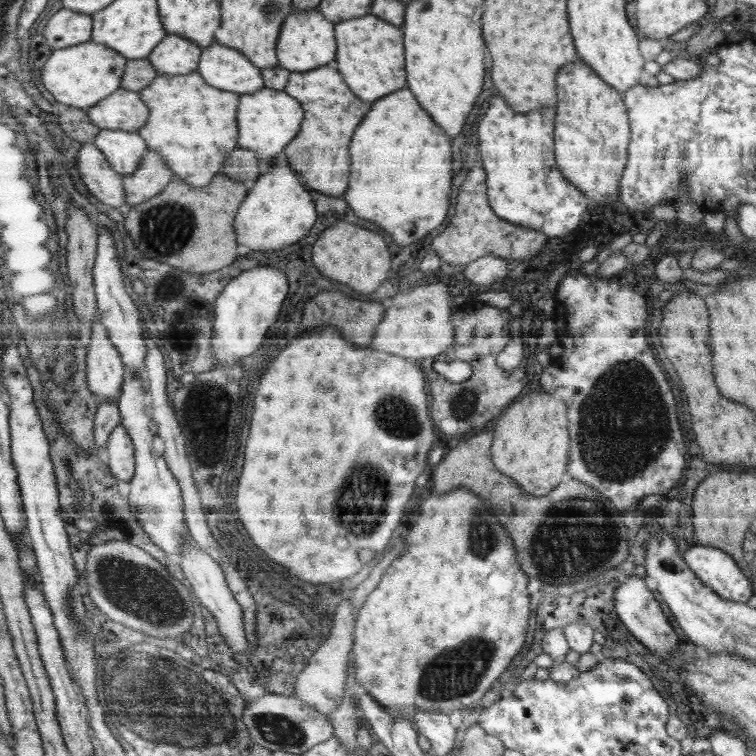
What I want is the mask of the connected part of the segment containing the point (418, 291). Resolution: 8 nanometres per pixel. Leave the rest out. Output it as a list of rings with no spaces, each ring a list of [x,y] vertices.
[[[446,284],[422,285],[416,288],[402,288],[400,294],[390,298],[387,316],[376,331],[372,346],[382,352],[390,352],[394,356],[404,356],[406,360],[421,361],[422,359],[442,355],[454,342],[455,325],[451,323],[452,294]]]

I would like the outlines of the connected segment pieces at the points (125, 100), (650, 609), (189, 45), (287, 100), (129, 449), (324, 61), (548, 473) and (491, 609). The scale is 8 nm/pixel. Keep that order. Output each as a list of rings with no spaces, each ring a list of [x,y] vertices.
[[[125,88],[88,111],[96,126],[108,130],[139,132],[151,119],[151,108],[144,102],[141,93]]]
[[[633,574],[621,580],[620,588],[617,588],[614,593],[614,602],[616,614],[620,616],[620,620],[624,626],[634,634],[634,638],[638,642],[642,642],[648,650],[654,650],[652,654],[660,656],[662,660],[668,660],[678,646],[678,636],[674,632],[674,628],[670,626],[668,618],[664,616],[660,604],[656,602],[656,598],[652,596],[650,590],[646,590],[644,586],[644,576]]]
[[[169,34],[149,59],[161,75],[188,75],[199,70],[204,51],[204,48],[189,38]]]
[[[265,86],[254,94],[242,94],[237,110],[237,146],[248,148],[258,154],[264,171],[274,167],[274,158],[286,148],[286,145],[298,134],[305,110],[296,97],[290,96],[283,90],[272,90]]]
[[[120,424],[112,433],[107,446],[106,459],[116,479],[131,482],[136,477],[137,448],[131,432]]]
[[[318,8],[315,10],[291,11],[281,27],[277,40],[278,64],[290,72],[312,71],[318,67],[333,65],[337,58],[338,41],[335,39],[335,24]]]
[[[525,391],[496,424],[491,460],[500,472],[512,477],[526,493],[544,496],[562,480],[568,464],[567,404],[555,394]]]
[[[460,486],[446,494],[430,492],[422,501],[421,507],[423,511],[420,514],[420,520],[416,522],[416,526],[410,528],[410,532],[406,536],[406,552],[400,556],[400,560],[394,560],[390,564],[390,568],[382,576],[380,584],[368,594],[366,602],[360,608],[360,624],[355,623],[354,647],[351,649],[350,655],[354,657],[354,679],[360,685],[360,690],[367,692],[376,702],[380,703],[388,715],[392,715],[392,717],[402,715],[411,720],[413,720],[414,713],[418,711],[449,716],[452,710],[464,712],[462,708],[468,708],[470,704],[478,702],[490,690],[490,684],[494,684],[494,680],[508,669],[514,656],[526,643],[526,631],[531,615],[530,594],[526,590],[529,578],[519,563],[514,541],[507,535],[495,513],[491,512],[490,504],[486,504],[475,492]]]

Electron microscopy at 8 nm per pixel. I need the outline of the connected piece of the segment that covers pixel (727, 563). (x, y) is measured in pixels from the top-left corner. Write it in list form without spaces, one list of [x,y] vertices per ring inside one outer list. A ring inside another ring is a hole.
[[[697,543],[682,554],[688,568],[724,600],[746,602],[754,588],[734,557],[722,549]]]

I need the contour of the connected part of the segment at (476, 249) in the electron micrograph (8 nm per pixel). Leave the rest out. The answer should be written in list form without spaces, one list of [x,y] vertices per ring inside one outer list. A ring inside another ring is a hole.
[[[478,160],[478,164],[472,168],[472,172],[462,182],[456,198],[456,213],[450,220],[450,225],[432,242],[432,248],[444,264],[464,267],[486,255],[499,256],[510,261],[516,260],[516,262],[530,260],[532,256],[538,254],[538,250],[542,250],[542,246],[546,242],[543,232],[528,230],[528,228],[506,222],[505,219],[492,212],[488,206],[488,198],[486,198],[484,178],[486,178],[486,174],[484,174],[482,162]]]

